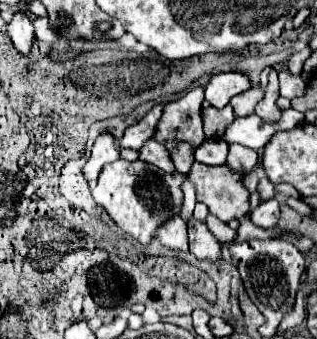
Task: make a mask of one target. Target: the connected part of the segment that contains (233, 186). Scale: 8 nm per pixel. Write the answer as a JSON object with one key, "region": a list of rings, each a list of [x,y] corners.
{"region":[[[193,163],[191,171],[189,171],[189,181],[195,185],[195,191],[197,191],[197,201],[205,203],[209,207],[209,213],[215,215],[219,221],[223,223],[229,223],[231,219],[237,219],[241,223],[241,226],[248,227],[250,231],[237,231],[236,242],[244,242],[253,239],[273,239],[277,235],[281,235],[283,231],[279,227],[275,229],[263,229],[257,227],[252,221],[247,221],[247,211],[249,211],[249,193],[247,189],[243,187],[241,183],[241,175],[235,175],[231,173],[225,165],[219,165],[219,167],[211,167],[211,165],[203,165],[203,163]]]}

